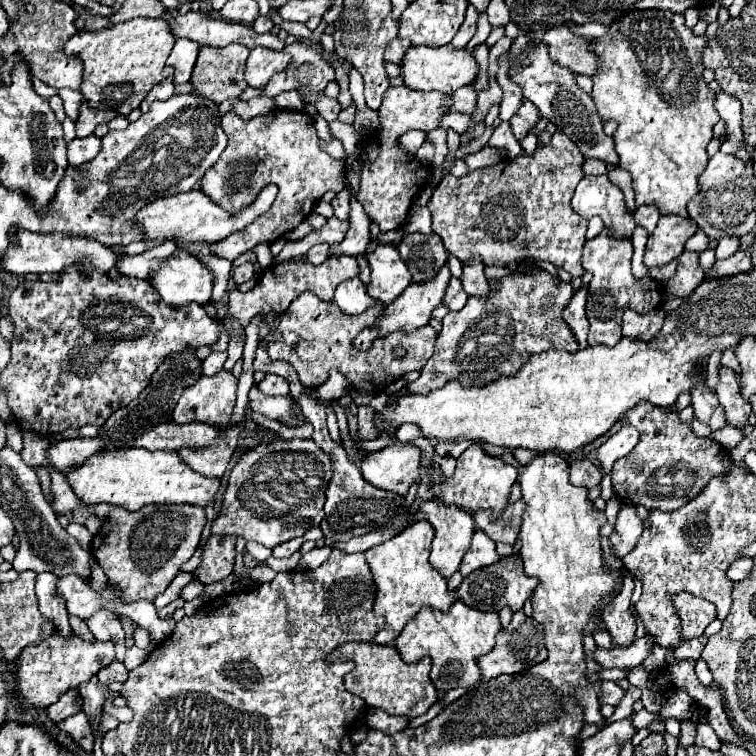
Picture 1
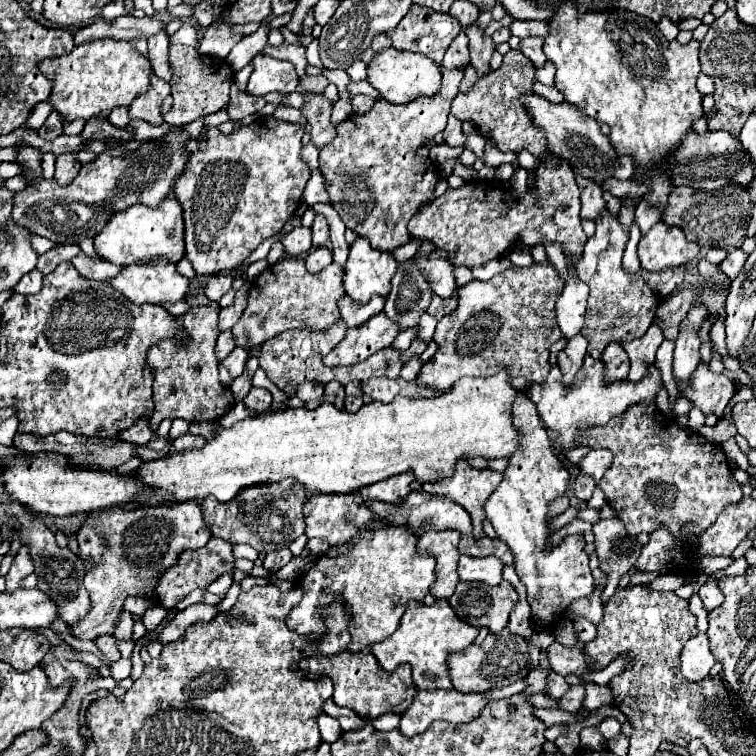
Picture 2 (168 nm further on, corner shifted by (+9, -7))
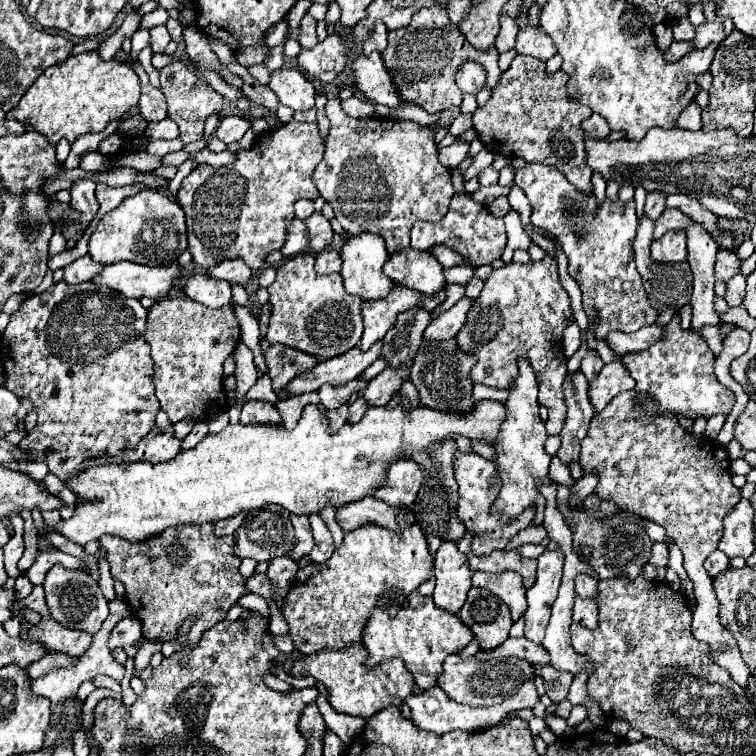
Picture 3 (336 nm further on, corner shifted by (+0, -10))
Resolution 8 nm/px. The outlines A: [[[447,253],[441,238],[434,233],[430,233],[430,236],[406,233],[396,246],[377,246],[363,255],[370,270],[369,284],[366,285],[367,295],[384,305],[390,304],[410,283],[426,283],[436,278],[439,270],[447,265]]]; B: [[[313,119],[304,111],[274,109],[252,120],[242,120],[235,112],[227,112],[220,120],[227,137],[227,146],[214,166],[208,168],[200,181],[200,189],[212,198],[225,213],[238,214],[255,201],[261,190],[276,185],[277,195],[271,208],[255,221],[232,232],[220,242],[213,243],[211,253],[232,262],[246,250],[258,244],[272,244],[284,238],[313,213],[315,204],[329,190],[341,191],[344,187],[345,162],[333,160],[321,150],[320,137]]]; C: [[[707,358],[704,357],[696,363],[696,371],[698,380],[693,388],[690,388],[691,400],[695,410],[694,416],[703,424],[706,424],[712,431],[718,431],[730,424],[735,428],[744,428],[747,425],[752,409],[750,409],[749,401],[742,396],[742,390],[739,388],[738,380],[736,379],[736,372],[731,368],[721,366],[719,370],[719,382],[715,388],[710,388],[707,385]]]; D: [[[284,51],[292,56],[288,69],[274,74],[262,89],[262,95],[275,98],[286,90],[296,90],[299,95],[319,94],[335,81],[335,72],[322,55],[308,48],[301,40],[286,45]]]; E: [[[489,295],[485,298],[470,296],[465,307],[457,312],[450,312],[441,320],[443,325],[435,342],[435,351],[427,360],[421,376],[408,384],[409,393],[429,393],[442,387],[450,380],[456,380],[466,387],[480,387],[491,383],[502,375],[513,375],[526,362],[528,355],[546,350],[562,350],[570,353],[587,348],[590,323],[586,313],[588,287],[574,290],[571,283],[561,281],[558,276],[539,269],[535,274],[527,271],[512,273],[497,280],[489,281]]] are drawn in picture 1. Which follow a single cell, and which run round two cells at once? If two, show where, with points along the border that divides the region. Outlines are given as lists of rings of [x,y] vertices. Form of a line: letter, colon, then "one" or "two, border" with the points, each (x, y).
A: two, border (396, 246), (396, 250), (408, 270), (411, 282)
B: one
C: two, border (714, 388), (716, 398), (723, 410), (727, 424)
D: one
E: two, border (575, 291), (564, 307), (561, 318), (576, 341), (578, 349)

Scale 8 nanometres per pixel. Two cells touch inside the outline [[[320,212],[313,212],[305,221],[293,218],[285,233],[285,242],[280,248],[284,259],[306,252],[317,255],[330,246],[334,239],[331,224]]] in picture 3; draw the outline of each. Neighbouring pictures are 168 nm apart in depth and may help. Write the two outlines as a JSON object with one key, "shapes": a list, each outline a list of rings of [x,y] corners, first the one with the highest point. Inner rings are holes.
{"shapes":[[[[313,212],[304,224],[309,232],[309,247],[308,252],[312,255],[317,255],[330,246],[334,239],[334,231],[331,229],[331,224],[320,212]]],[[[293,218],[292,224],[289,224],[285,233],[285,242],[280,248],[284,259],[297,256],[308,252],[309,247],[309,232],[304,224],[304,221]]]]}

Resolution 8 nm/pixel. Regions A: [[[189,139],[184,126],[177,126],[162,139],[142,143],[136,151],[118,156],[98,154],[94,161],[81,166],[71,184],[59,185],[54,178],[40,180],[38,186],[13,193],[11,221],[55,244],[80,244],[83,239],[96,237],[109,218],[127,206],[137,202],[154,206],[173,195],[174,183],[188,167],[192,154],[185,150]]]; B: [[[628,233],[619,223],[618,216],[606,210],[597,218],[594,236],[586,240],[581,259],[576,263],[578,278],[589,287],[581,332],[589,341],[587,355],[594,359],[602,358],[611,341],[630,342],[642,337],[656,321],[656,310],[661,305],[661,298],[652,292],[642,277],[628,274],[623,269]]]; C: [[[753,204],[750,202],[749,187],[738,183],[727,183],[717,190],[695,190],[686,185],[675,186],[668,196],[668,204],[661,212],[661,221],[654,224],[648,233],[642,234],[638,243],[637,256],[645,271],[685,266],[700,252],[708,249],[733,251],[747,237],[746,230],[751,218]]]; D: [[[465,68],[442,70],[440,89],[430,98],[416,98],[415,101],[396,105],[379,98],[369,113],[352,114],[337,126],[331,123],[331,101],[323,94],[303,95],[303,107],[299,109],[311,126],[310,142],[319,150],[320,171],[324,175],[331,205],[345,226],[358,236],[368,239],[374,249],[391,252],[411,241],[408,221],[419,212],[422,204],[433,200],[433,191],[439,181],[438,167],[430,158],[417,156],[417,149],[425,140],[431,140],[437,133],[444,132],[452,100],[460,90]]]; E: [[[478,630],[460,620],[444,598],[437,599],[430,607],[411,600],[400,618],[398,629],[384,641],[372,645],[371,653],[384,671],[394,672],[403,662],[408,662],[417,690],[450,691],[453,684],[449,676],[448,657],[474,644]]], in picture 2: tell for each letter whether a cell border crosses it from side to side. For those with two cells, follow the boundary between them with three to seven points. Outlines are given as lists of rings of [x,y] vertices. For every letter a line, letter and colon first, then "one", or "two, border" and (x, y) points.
A: one
B: one
C: two, border (661, 221), (677, 226), (688, 241), (693, 241), (700, 247)
D: two, border (335, 126), (335, 137), (318, 149)
E: one

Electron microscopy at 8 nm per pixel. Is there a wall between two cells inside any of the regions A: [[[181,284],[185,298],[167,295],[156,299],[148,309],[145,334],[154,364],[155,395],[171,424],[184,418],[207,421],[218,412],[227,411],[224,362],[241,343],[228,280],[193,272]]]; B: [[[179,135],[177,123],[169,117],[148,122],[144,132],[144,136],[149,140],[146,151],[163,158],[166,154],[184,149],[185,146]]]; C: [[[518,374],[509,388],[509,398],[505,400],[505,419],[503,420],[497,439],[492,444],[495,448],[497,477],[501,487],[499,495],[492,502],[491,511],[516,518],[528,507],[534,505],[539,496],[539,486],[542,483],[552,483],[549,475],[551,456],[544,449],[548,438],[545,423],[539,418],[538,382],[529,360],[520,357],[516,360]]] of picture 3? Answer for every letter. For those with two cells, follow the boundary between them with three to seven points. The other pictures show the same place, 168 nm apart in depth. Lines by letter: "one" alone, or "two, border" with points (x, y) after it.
A: two, border (185, 297), (213, 308), (231, 303)
B: two, border (178, 138), (160, 138), (149, 141)
C: one

